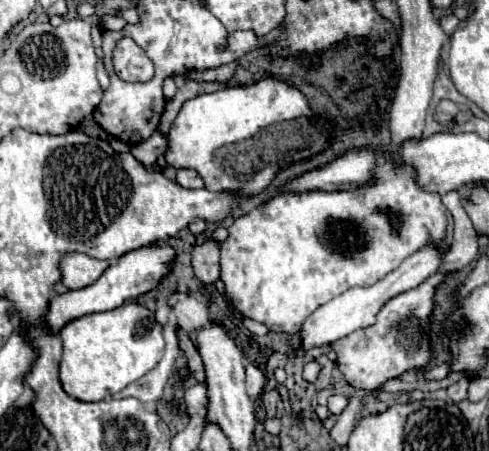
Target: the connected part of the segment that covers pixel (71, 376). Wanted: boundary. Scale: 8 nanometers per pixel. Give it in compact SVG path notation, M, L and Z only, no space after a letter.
M124 303L112 311L104 313L90 313L66 323L60 331L64 343L64 355L60 361L60 383L64 391L78 399L78 401L102 401L118 391L122 391L132 381L146 375L150 369L156 367L160 355L164 353L164 337L162 327L156 323L154 313L138 303Z

